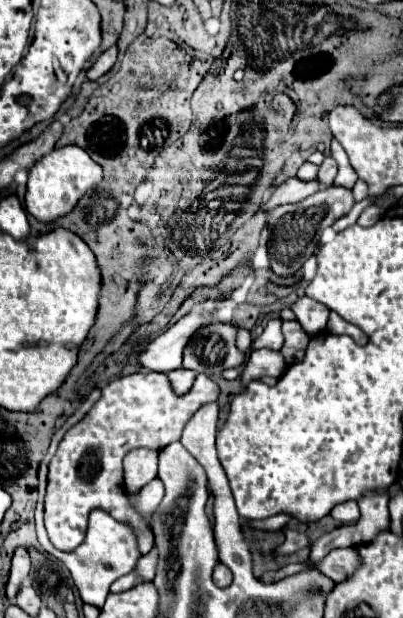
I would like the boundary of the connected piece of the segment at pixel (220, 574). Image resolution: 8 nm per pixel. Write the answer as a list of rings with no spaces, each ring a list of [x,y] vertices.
[[[219,563],[219,565],[215,567],[215,573],[213,573],[215,585],[217,585],[217,587],[229,587],[229,585],[231,585],[231,579],[233,579],[233,575],[231,575],[229,567],[225,567],[223,563]]]

